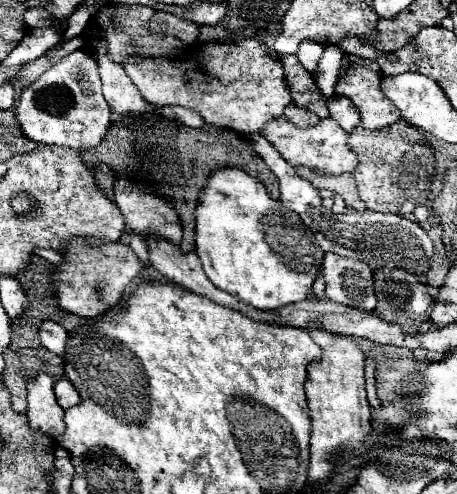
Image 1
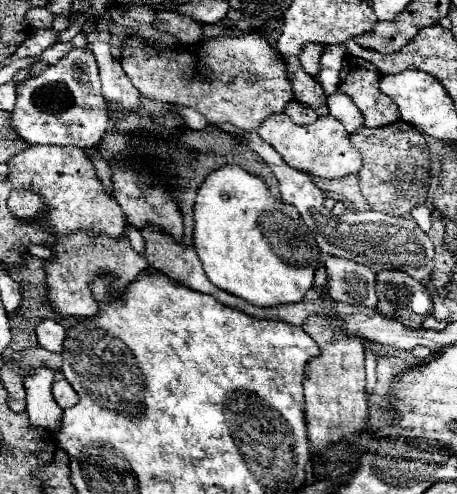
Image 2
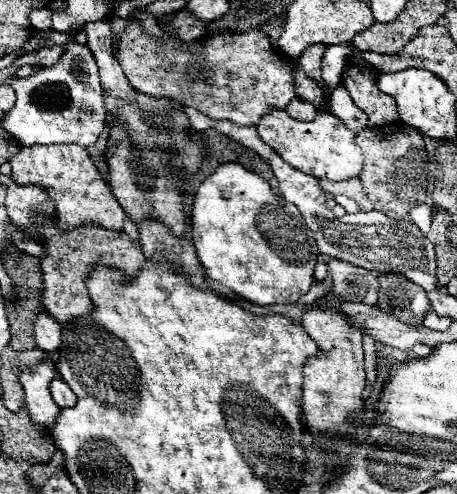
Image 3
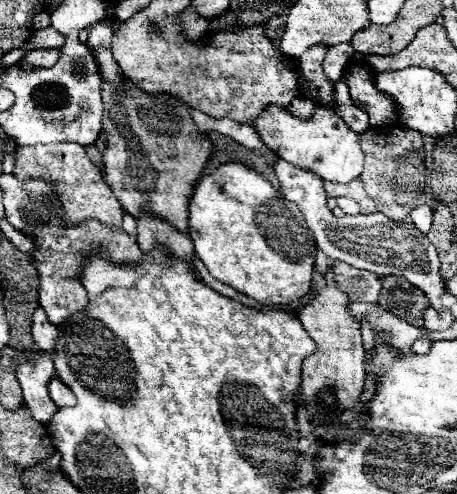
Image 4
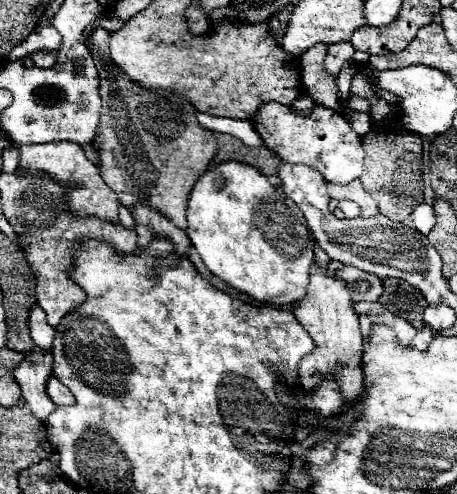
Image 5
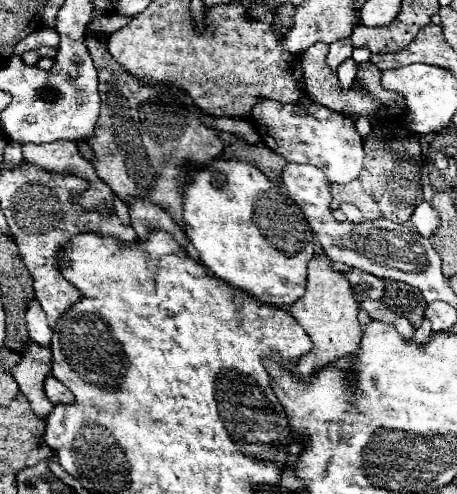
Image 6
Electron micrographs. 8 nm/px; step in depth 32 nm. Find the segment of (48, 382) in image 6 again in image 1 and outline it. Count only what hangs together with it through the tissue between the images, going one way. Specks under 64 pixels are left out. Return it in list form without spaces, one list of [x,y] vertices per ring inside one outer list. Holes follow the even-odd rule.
[[[60,378],[60,380],[54,382],[54,396],[56,396],[58,404],[60,404],[64,410],[80,404],[80,396],[78,396],[76,388],[74,388],[66,378]]]

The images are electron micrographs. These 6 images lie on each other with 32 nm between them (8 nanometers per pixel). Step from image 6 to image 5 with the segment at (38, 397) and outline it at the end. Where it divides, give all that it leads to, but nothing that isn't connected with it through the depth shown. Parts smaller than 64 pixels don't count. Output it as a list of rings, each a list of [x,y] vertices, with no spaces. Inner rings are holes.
[[[32,348],[26,358],[14,368],[14,378],[20,384],[22,396],[30,404],[30,410],[40,420],[46,420],[56,408],[46,396],[46,380],[52,376],[52,352]]]

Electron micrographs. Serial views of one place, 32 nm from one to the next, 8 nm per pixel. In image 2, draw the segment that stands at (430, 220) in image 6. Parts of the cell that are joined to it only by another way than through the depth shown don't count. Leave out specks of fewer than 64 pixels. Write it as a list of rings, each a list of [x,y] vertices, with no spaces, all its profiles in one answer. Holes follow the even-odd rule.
[[[422,204],[422,206],[416,206],[412,212],[412,218],[414,218],[414,222],[424,230],[424,232],[428,232],[430,230],[430,220],[432,220],[432,210],[426,206],[426,204]]]

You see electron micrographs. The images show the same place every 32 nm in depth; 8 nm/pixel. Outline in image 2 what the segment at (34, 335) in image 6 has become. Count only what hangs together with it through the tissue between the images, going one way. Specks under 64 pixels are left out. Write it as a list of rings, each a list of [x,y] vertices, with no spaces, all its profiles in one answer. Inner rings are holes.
[[[44,318],[40,320],[40,324],[36,326],[36,336],[38,336],[38,344],[48,350],[48,352],[56,352],[60,354],[62,352],[62,342],[64,342],[64,328],[50,320],[50,318]]]

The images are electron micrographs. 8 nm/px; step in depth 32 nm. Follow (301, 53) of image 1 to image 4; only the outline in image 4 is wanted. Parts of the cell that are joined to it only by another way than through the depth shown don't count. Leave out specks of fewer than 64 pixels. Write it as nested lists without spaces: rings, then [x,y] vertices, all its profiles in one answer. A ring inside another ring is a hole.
[[[316,44],[308,48],[308,52],[304,52],[304,56],[300,56],[298,62],[300,62],[300,72],[304,80],[308,80],[310,84],[316,84],[316,90],[320,92],[320,104],[334,106],[334,84],[328,84],[328,76],[324,76],[324,70],[322,70],[324,56],[326,56],[326,46]]]

